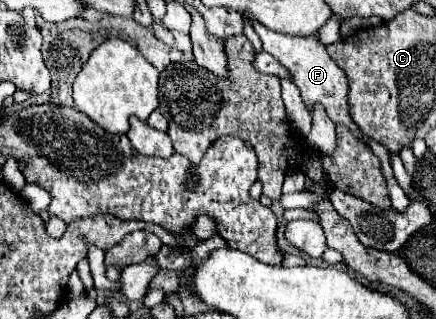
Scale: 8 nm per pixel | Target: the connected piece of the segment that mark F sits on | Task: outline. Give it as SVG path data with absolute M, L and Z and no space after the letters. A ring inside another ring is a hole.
M252 20L252 26L254 26L256 34L260 36L264 50L266 50L268 54L272 54L280 64L284 64L284 66L290 70L292 80L294 80L294 84L300 88L306 106L312 108L314 102L324 104L326 114L330 116L332 122L342 122L342 124L346 124L346 126L356 134L356 138L364 140L360 128L354 124L354 120L352 120L350 114L348 114L348 106L346 106L346 90L348 90L348 86L346 86L346 76L344 76L344 72L338 68L338 64L328 56L326 46L324 46L322 42L318 42L314 36L290 36L290 34L274 32L274 30L262 26L258 20Z

